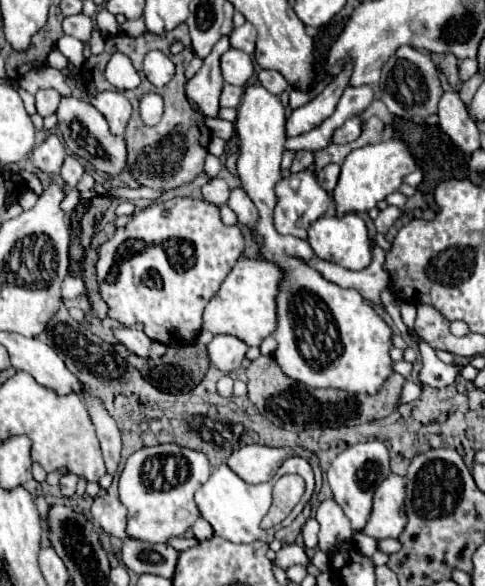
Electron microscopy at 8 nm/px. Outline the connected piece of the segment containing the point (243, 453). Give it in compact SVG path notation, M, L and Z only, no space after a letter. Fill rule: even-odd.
M247 444L243 446L241 450L233 452L229 458L227 458L227 466L239 474L245 482L249 484L259 484L259 482L267 482L275 468L287 458L287 456L293 456L293 450L291 448L269 448L269 446L261 446L261 444Z

